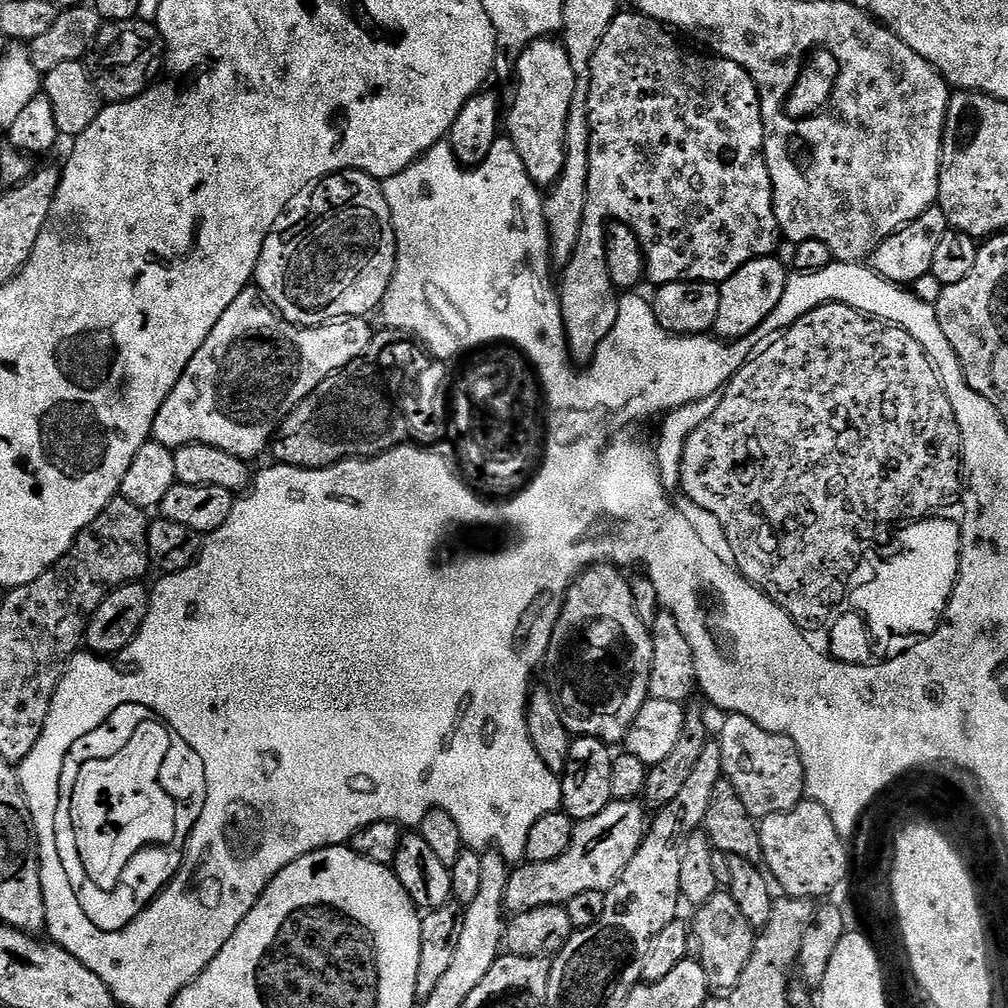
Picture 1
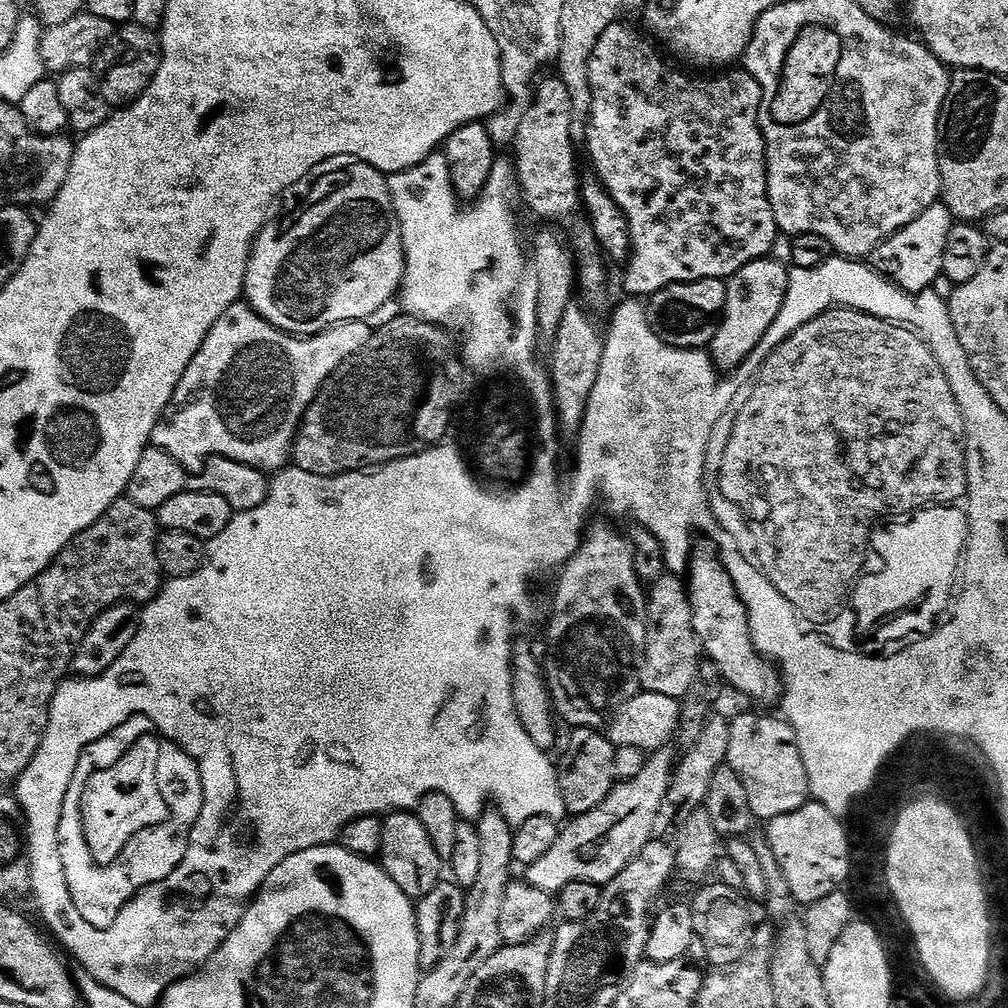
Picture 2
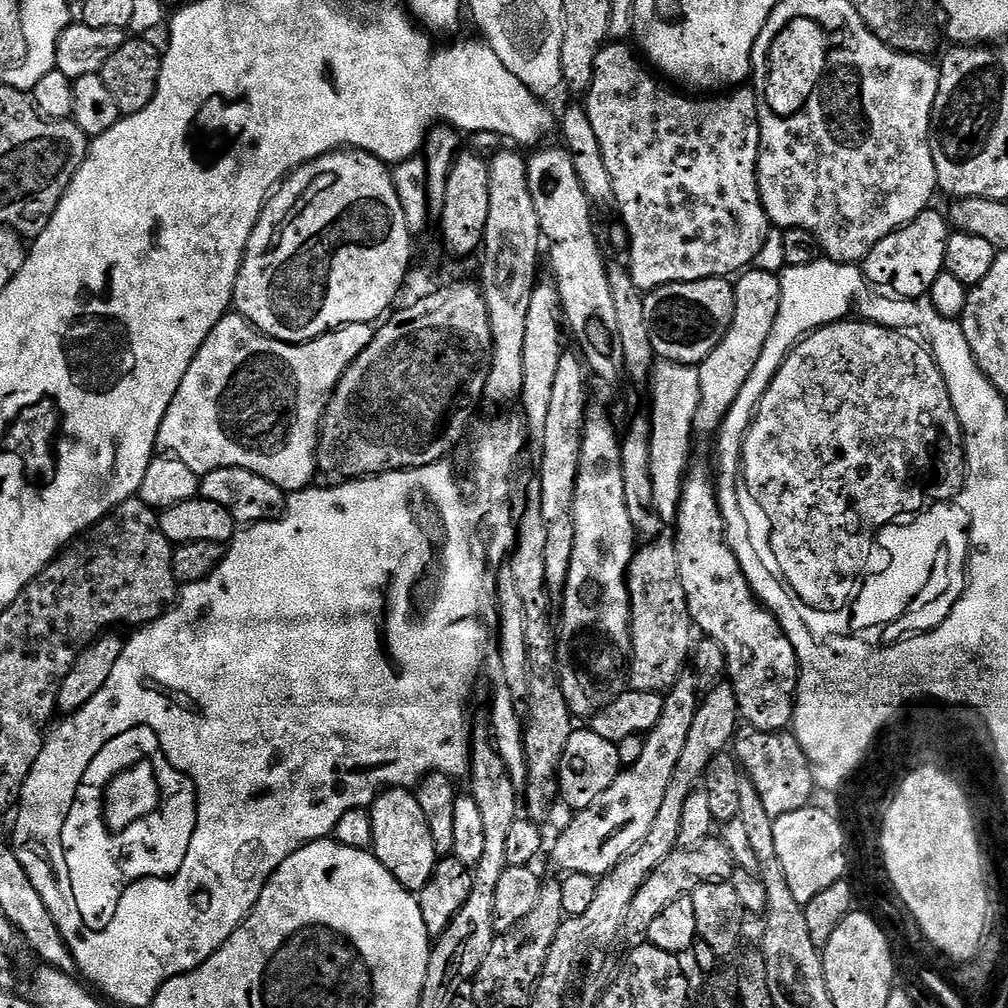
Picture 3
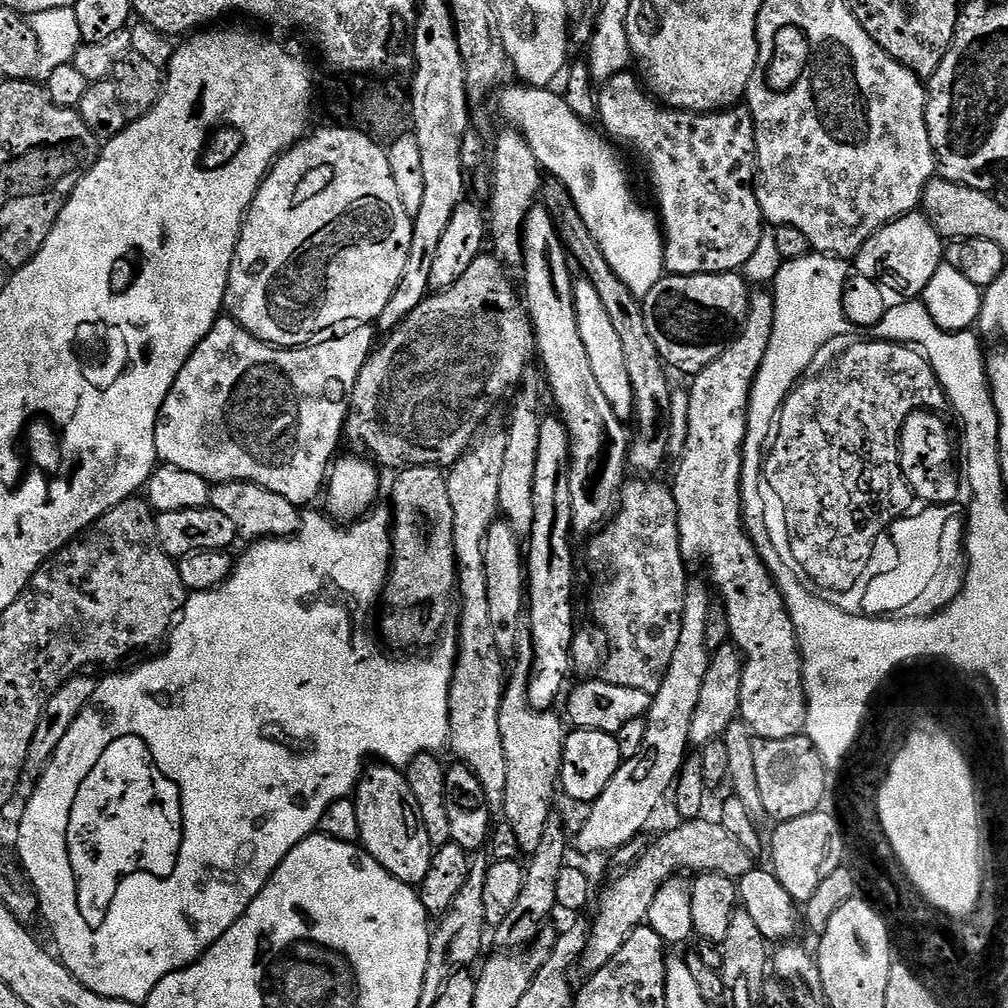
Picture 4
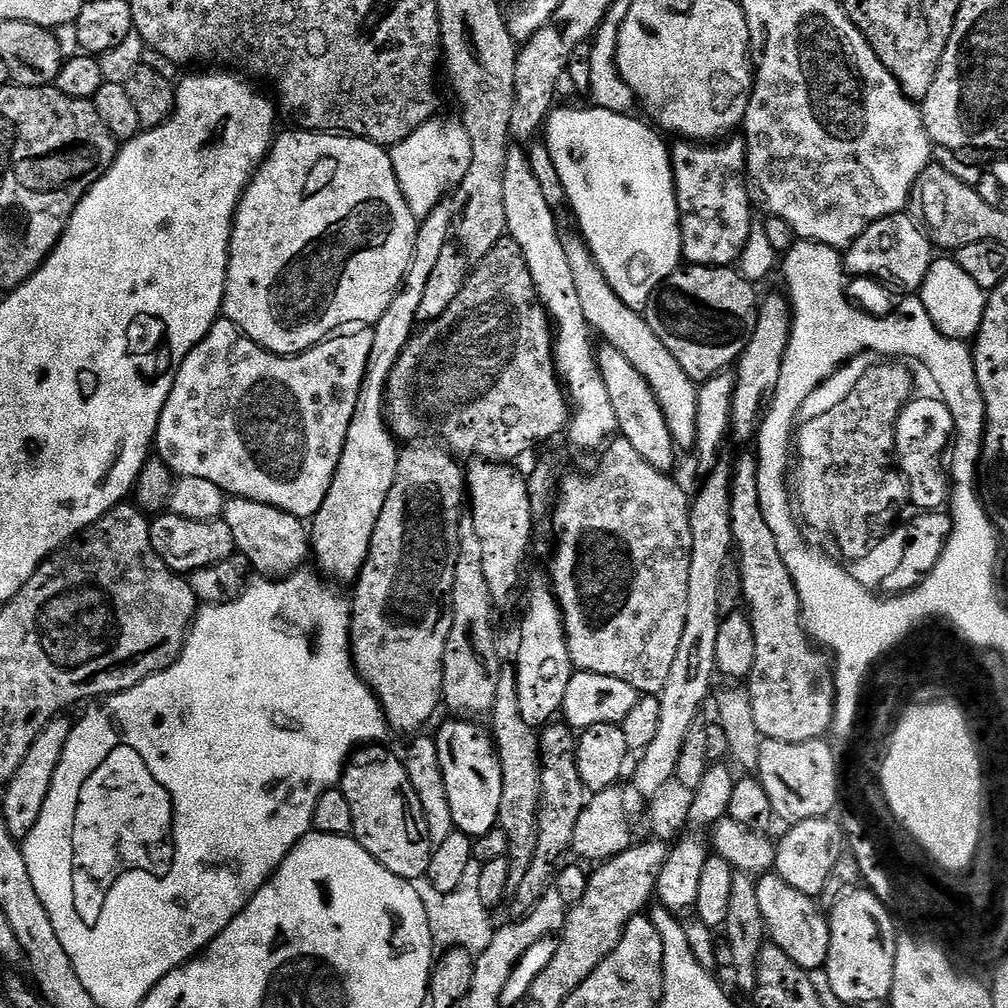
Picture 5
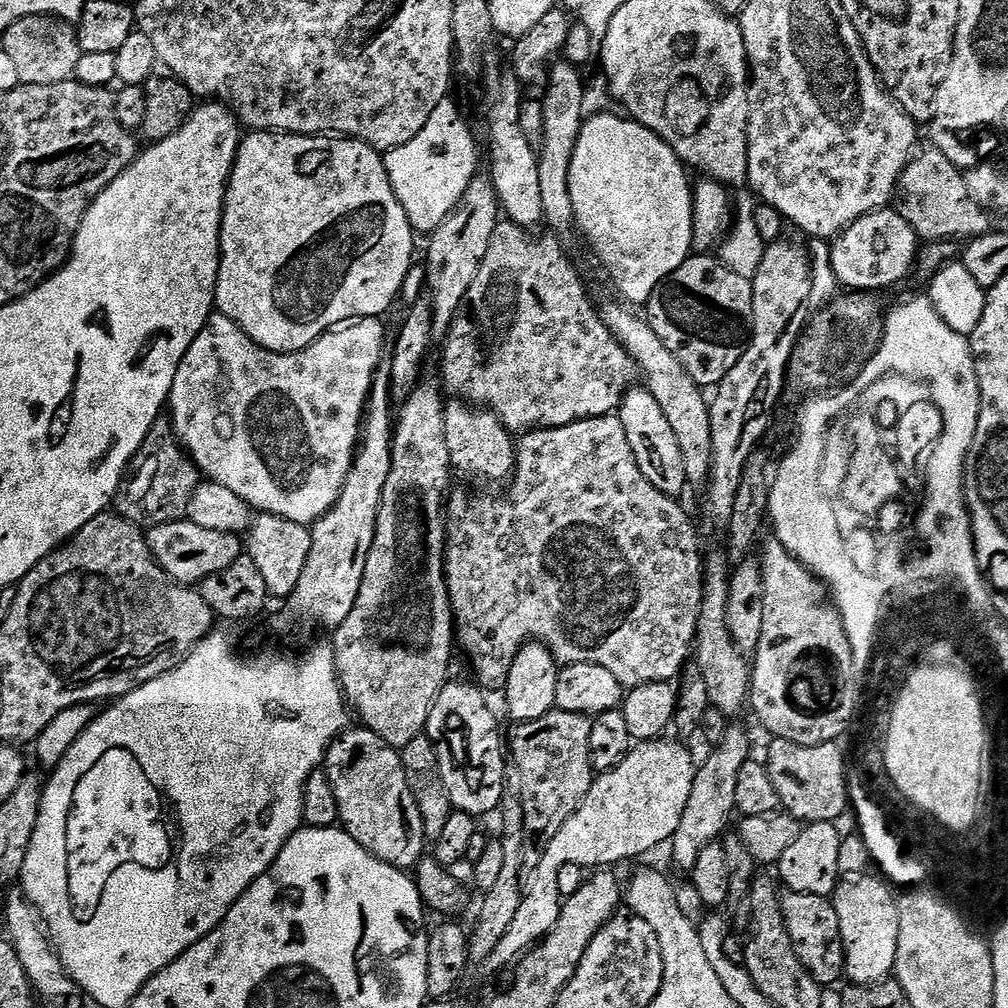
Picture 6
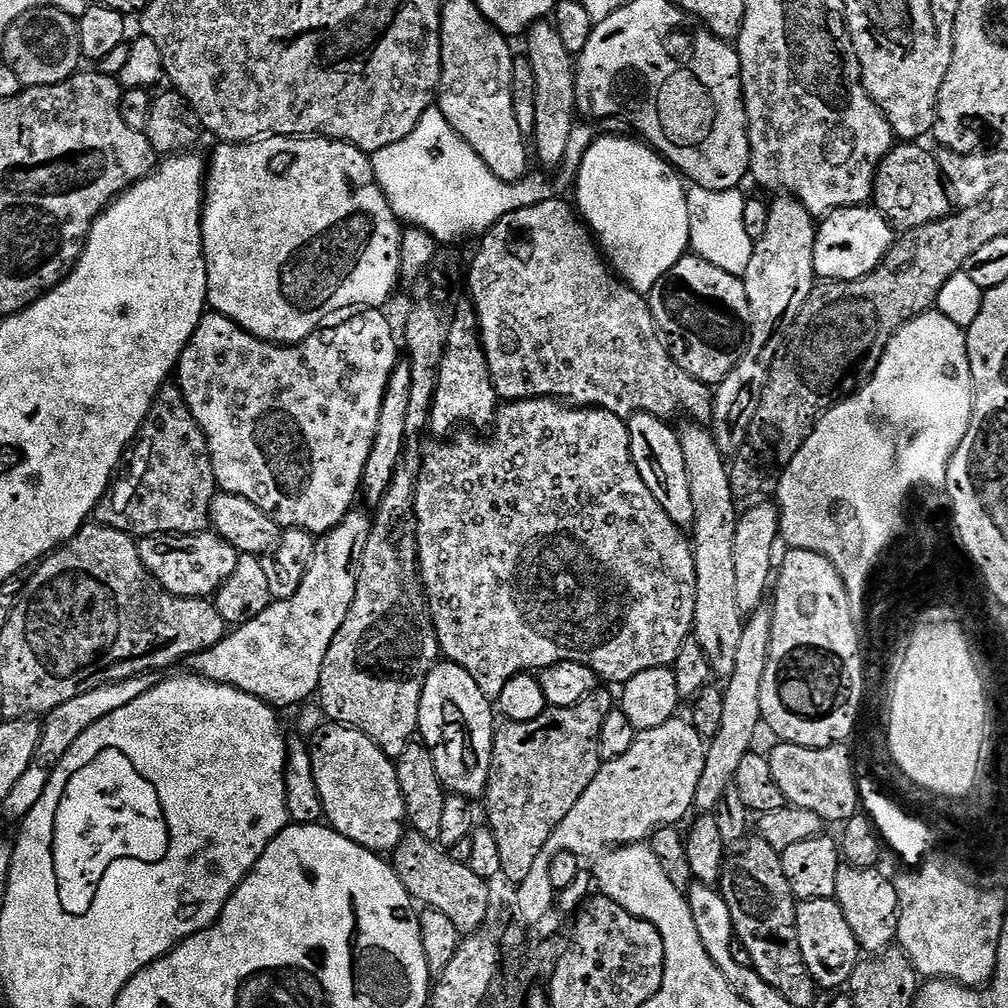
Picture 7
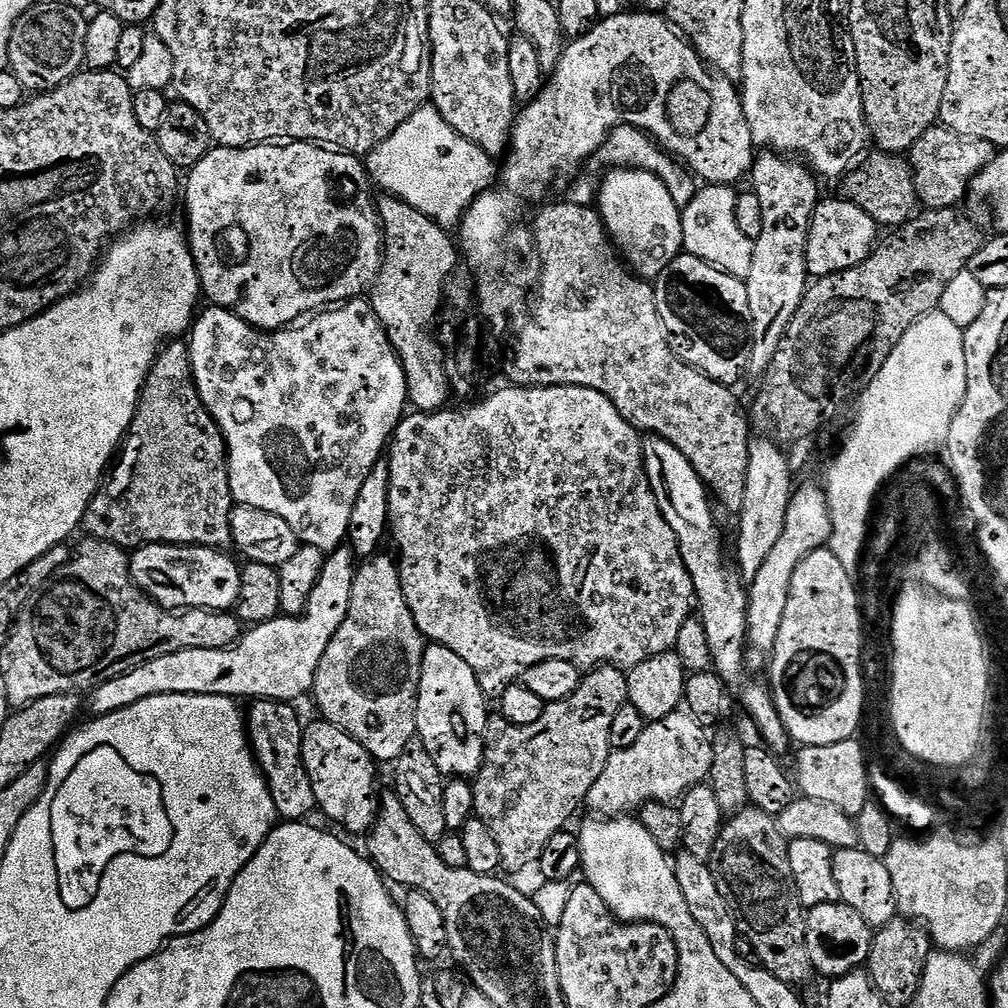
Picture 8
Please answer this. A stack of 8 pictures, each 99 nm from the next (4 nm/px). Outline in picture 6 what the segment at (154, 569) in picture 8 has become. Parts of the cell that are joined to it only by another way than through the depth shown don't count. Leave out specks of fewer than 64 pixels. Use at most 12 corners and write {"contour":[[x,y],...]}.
{"contour":[[187,518],[149,528],[160,569],[198,586],[242,555],[237,533]]}

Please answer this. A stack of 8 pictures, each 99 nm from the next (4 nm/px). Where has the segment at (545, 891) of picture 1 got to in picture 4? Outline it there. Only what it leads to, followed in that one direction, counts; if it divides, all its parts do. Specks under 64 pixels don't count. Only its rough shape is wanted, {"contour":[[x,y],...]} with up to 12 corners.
{"contour":[[709,585],[686,590],[682,630],[652,696],[642,750],[587,809],[575,851],[643,833],[690,752],[710,659]]}

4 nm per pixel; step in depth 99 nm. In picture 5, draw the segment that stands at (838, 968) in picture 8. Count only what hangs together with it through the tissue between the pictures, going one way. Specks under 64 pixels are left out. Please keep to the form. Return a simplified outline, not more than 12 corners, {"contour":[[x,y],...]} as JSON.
{"contour":[[775,874],[756,890],[767,939],[808,973],[827,965],[830,926]]}

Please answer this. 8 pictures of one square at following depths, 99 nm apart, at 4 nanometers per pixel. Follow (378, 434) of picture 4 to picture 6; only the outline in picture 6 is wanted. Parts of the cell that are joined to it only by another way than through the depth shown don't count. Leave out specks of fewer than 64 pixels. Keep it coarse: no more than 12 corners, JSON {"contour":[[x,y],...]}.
{"contour":[[501,222],[442,388],[513,434],[637,383],[559,239]]}

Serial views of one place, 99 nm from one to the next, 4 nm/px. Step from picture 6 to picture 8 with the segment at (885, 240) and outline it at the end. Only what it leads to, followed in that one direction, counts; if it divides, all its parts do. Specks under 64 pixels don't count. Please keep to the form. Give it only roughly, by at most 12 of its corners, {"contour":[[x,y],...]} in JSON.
{"contour":[[843,198],[821,199],[806,242],[809,277],[861,264],[877,222]]}

